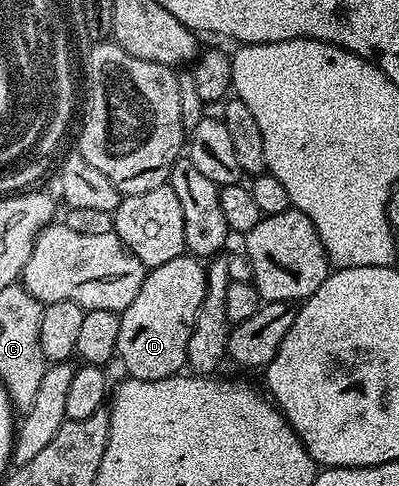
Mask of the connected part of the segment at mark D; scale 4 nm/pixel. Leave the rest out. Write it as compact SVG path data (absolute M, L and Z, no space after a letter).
M191 254L162 262L145 275L134 302L119 313L116 356L131 379L161 380L177 375L187 365L192 327L208 289L208 272L200 264Z

